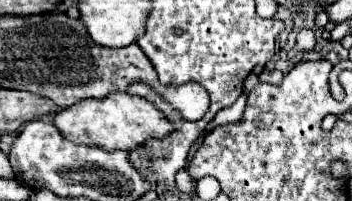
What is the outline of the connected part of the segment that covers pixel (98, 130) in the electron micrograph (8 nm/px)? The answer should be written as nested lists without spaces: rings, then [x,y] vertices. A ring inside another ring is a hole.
[[[126,91],[108,93],[104,99],[82,99],[58,113],[52,113],[50,119],[66,139],[82,145],[96,145],[104,151],[130,151],[150,137],[164,137],[172,129],[170,121],[152,103]]]

